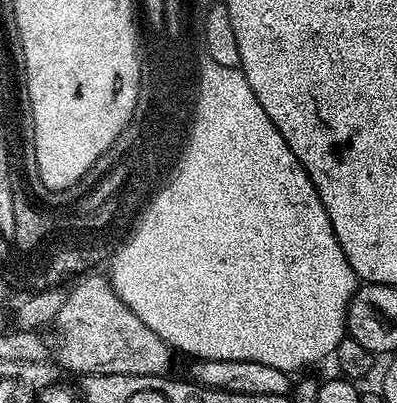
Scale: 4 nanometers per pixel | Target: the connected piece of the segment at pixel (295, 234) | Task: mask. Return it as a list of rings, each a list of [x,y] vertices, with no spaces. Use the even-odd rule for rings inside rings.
[[[204,61],[204,73],[201,78],[200,111],[197,113],[196,127],[193,129],[193,146],[189,146],[189,154],[185,154],[185,166],[181,166],[181,174],[177,174],[177,182],[165,190],[157,202],[153,202],[153,210],[145,214],[145,222],[141,222],[141,230],[125,250],[112,257],[108,263],[107,281],[113,291],[174,351],[182,350],[190,354],[190,359],[206,358],[207,360],[256,360],[258,364],[267,364],[270,368],[279,368],[286,372],[301,370],[304,366],[313,366],[316,362],[327,359],[336,352],[336,346],[347,337],[345,317],[353,293],[357,291],[359,279],[351,268],[347,256],[343,256],[343,248],[339,248],[339,240],[335,236],[335,228],[331,228],[331,220],[327,216],[327,208],[323,208],[323,200],[319,200],[315,184],[311,184],[309,173],[299,164],[295,152],[287,148],[287,140],[271,124],[271,116],[263,112],[263,104],[251,92],[251,84],[243,76],[243,72],[235,66],[224,66]]]

